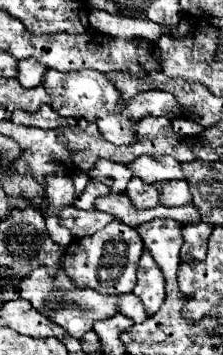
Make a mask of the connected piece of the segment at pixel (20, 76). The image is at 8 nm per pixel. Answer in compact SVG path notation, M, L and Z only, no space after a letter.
M21 60L17 64L17 80L23 88L35 88L41 84L41 76L47 68L37 64L37 60Z

